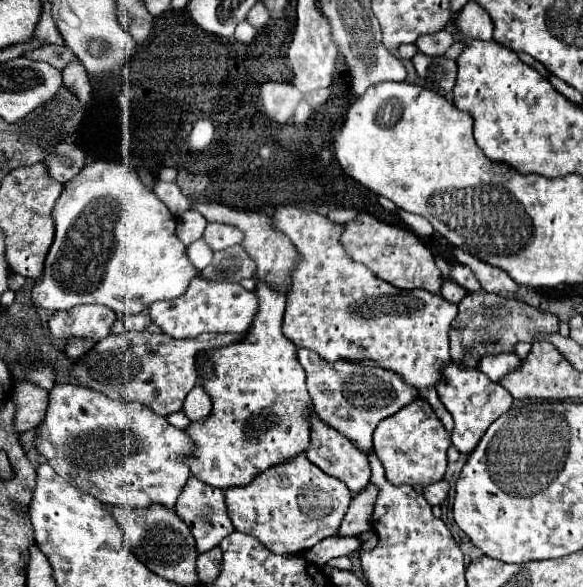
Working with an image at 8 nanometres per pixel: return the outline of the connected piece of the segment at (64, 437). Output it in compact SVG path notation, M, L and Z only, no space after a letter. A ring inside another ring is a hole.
M57 384L49 392L47 416L37 428L37 450L47 458L53 470L63 476L67 482L79 490L95 496L99 502L109 506L127 506L127 508L147 508L153 504L173 508L187 476L191 470L187 458L191 458L193 442L185 430L175 428L167 416L155 414L151 408L139 402L123 402L107 398L97 390L79 386L79 384Z

